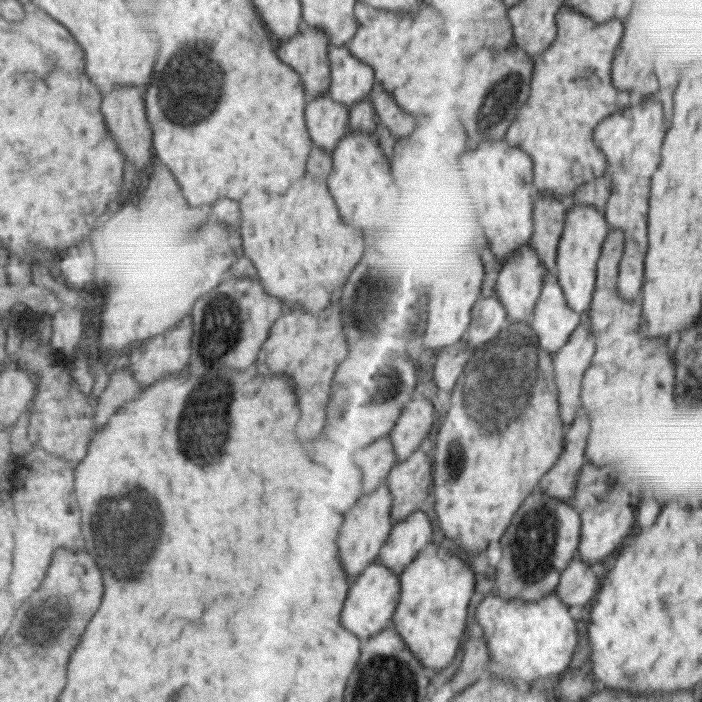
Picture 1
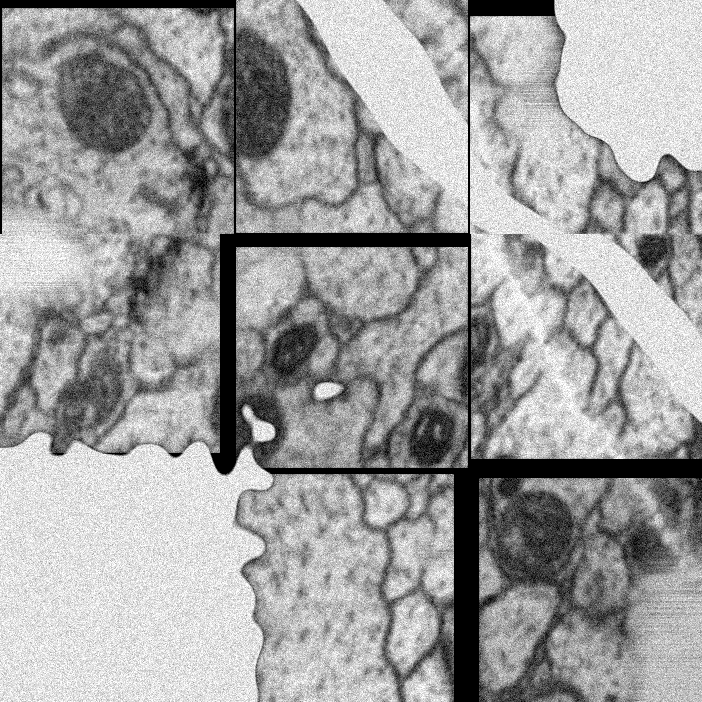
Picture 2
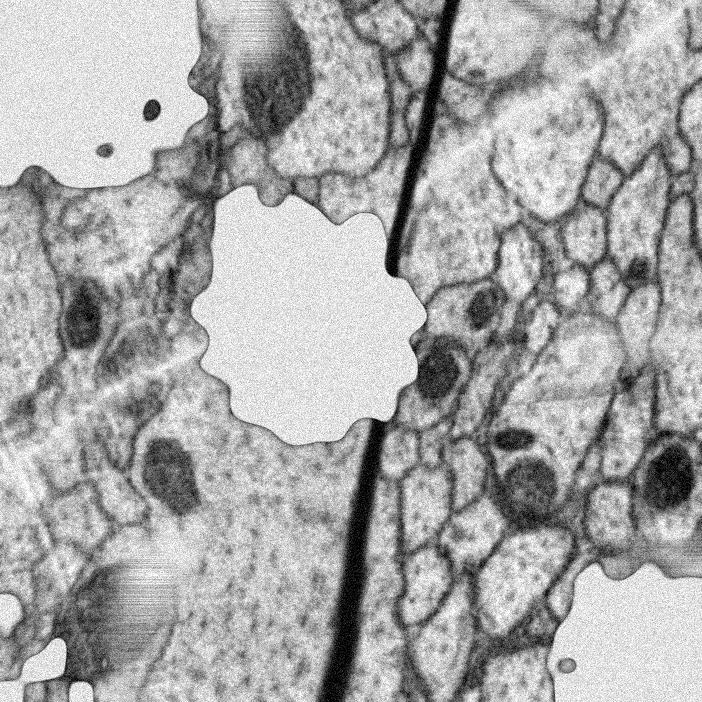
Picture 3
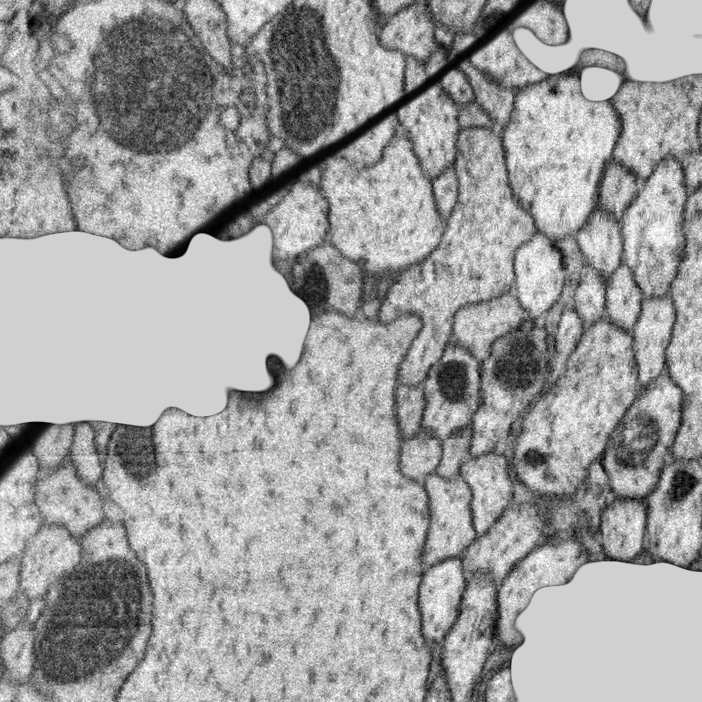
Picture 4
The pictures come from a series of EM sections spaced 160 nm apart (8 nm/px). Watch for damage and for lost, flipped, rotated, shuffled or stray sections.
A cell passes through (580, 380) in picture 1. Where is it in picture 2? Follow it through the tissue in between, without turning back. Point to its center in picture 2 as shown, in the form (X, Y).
(617, 337)

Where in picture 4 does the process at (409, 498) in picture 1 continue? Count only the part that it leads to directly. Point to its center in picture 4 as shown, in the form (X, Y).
(493, 490)

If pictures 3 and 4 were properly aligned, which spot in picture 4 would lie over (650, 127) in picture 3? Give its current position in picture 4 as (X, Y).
(655, 156)

